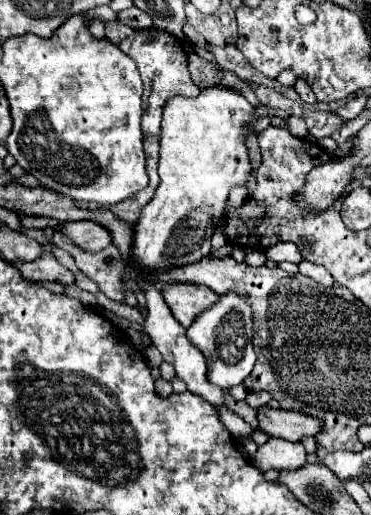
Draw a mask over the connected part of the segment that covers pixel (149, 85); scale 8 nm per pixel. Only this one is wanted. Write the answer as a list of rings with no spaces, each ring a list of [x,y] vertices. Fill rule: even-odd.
[[[118,20],[106,22],[106,38],[116,44],[126,56],[130,56],[142,76],[144,82],[144,114],[142,114],[142,132],[144,136],[160,136],[160,120],[162,108],[172,96],[198,96],[200,88],[192,82],[188,72],[188,56],[180,40],[168,32],[160,32],[156,28],[150,30],[134,30]]]

